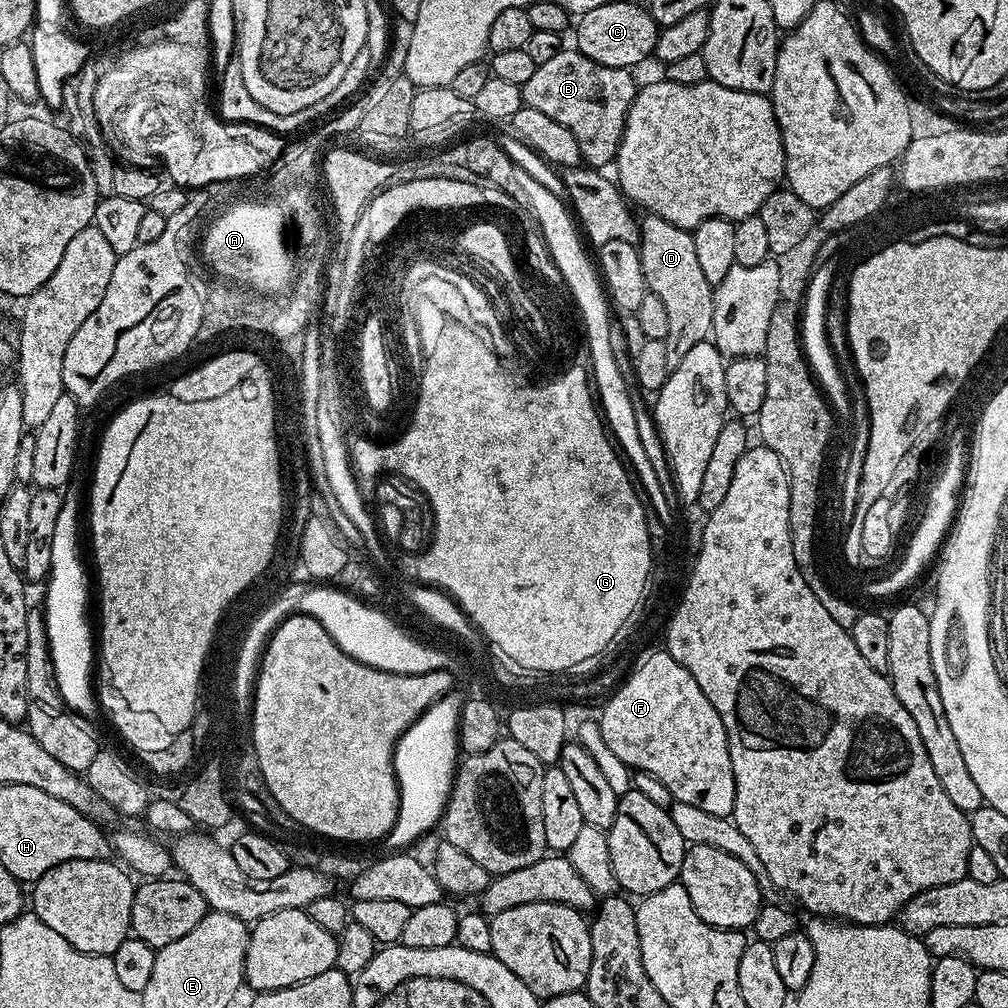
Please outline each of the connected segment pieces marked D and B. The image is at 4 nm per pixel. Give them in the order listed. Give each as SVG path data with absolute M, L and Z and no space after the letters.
M648 214L639 221L640 261L642 274L648 284L648 291L653 292L666 305L668 330L663 340L666 368L673 372L678 368L682 358L699 344L705 343L712 335L712 319L714 318L714 286L706 282L698 257L694 251L692 232L679 228L662 218Z
M564 46L554 58L536 65L533 76L522 85L524 102L527 107L542 110L542 114L566 126L578 142L581 161L589 168L604 170L616 159L626 114L638 91L632 75L627 68L602 66L602 62L586 58L575 47Z

